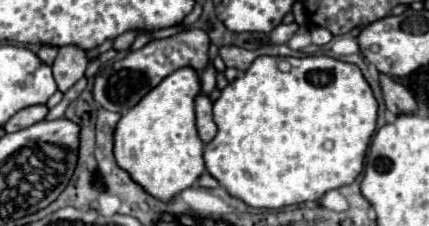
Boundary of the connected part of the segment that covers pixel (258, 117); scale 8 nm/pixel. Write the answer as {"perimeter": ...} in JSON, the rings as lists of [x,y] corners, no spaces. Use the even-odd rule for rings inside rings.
{"perimeter":[[[260,56],[252,62],[250,70],[246,70],[242,76],[238,76],[234,82],[230,82],[220,98],[214,102],[214,122],[218,126],[218,134],[212,142],[204,144],[204,162],[206,162],[206,170],[228,190],[228,194],[240,198],[242,202],[246,202],[248,206],[254,208],[268,208],[268,210],[278,210],[282,206],[290,206],[290,204],[302,204],[308,200],[320,200],[328,190],[352,184],[356,180],[356,176],[362,172],[364,168],[364,156],[370,144],[370,138],[376,130],[376,112],[378,112],[378,104],[376,98],[368,86],[368,82],[364,80],[360,68],[356,64],[346,64],[340,62],[336,58],[330,56],[302,56],[302,58],[282,58],[282,56]],[[280,62],[288,62],[290,70],[282,72],[280,70]]]}

